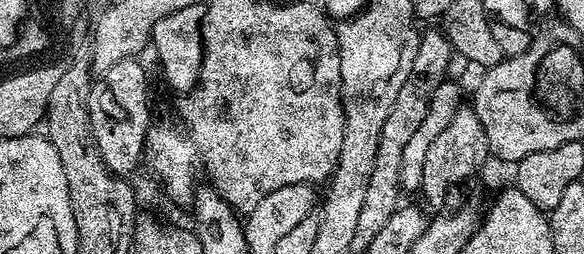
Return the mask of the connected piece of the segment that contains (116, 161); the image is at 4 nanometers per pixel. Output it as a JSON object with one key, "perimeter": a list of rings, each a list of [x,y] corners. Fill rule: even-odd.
{"perimeter":[[[138,59],[113,62],[109,70],[94,77],[87,109],[91,119],[91,137],[105,166],[115,176],[130,177],[131,171],[144,159],[143,147],[147,144],[147,129],[152,127],[151,108],[147,105],[147,76]]]}

